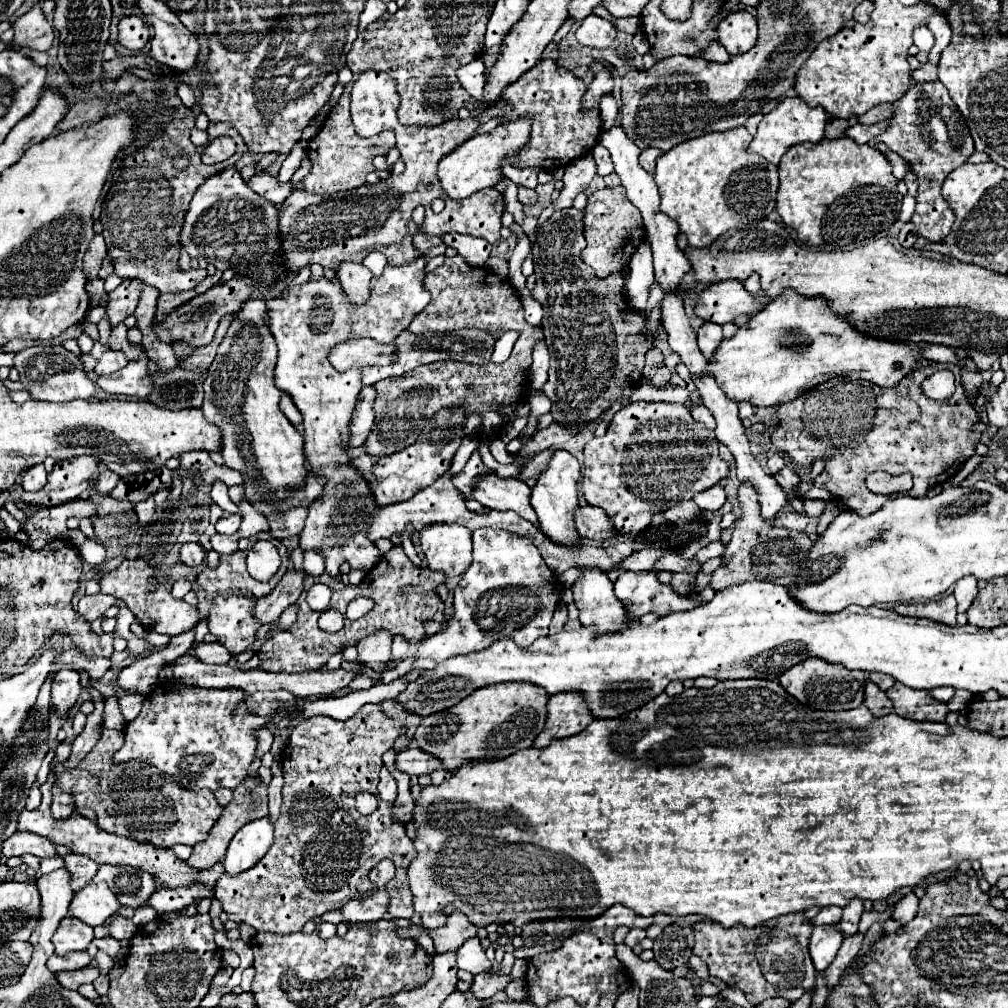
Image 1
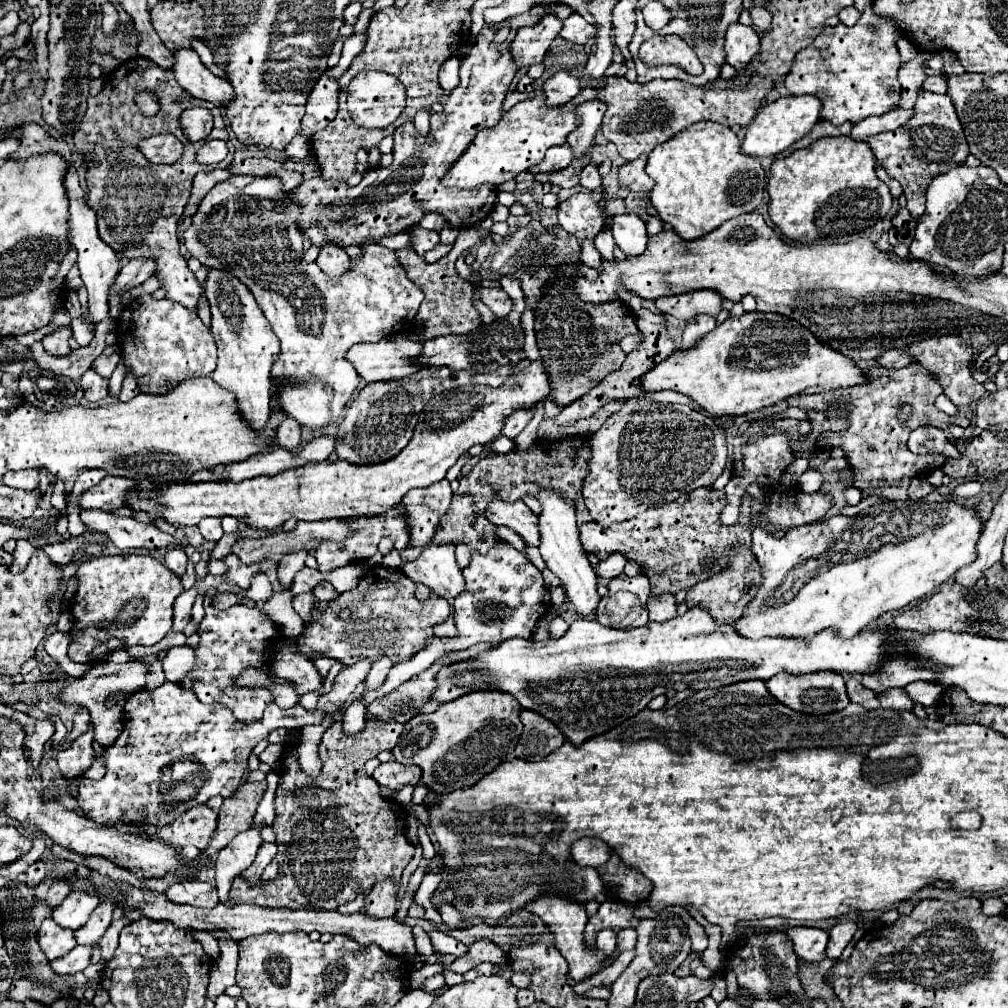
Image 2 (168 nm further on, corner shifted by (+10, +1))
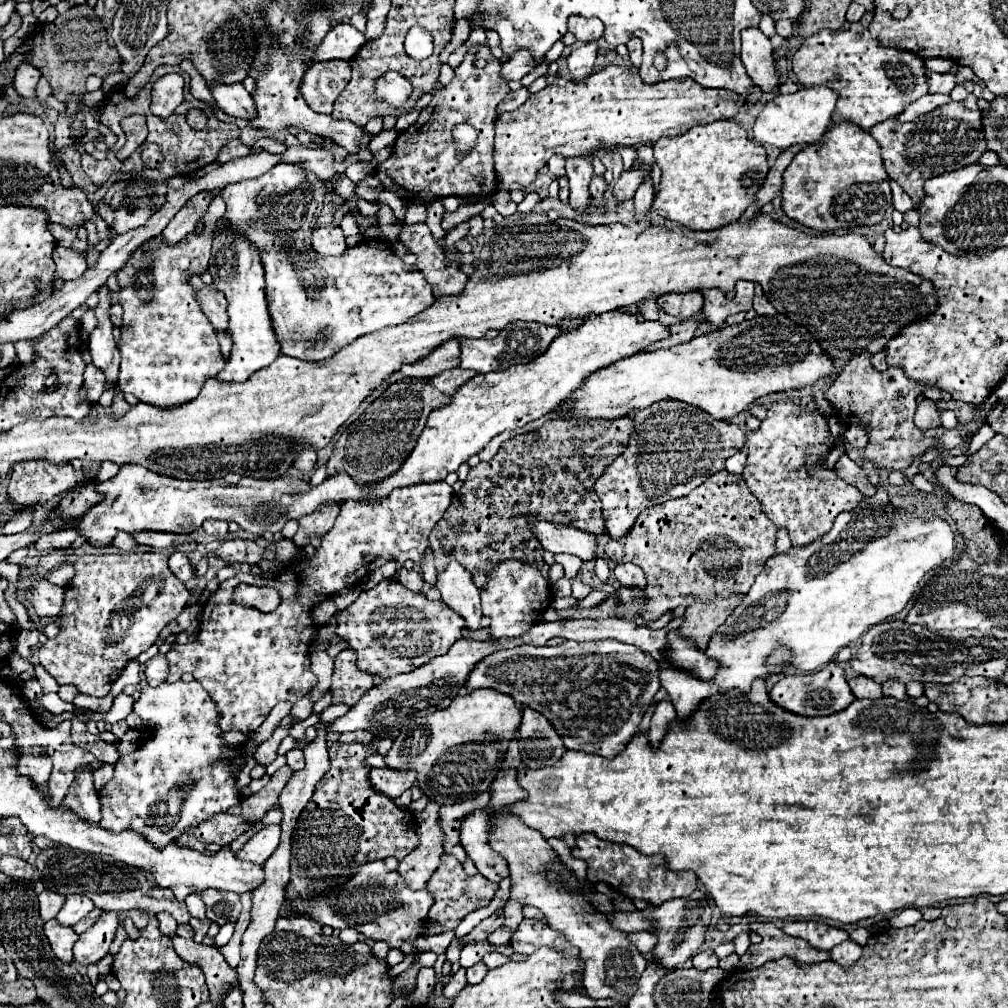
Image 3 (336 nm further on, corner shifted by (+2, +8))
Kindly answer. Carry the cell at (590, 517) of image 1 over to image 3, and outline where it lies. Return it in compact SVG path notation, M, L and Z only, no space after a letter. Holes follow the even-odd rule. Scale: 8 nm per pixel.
M720 471L708 477L690 495L666 501L664 505L650 507L640 513L628 535L610 539L606 543L606 555L614 561L632 561L638 565L648 581L646 597L650 603L640 611L646 621L658 619L664 611L676 609L678 605L690 605L694 599L728 597L732 593L748 593L758 573L764 569L768 557L776 553L776 527L760 511L760 501L748 491L740 475Z

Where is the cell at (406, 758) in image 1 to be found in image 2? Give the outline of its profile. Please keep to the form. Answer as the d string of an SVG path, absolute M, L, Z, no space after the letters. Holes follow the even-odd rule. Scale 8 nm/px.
M398 762L380 764L372 774L380 786L386 786L390 790L402 790L406 784L416 786L420 782L420 776L422 774L418 766L400 766Z

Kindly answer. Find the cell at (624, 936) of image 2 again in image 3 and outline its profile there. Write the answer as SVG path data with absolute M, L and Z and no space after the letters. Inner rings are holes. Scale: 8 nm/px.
M636 931L636 933L628 933L628 939L634 947L638 947L638 951L642 955L646 955L654 945L656 945L656 937L650 931Z

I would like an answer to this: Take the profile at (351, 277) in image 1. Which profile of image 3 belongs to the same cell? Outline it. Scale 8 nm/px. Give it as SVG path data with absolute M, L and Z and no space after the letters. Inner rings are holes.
M322 225L316 227L312 233L312 249L320 255L342 255L348 245L342 229L338 225Z

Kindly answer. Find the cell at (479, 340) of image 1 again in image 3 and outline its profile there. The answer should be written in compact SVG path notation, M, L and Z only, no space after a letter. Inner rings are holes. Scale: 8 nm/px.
M510 323L504 331L500 331L498 337L494 339L458 339L462 357L460 357L460 367L462 369L474 369L478 373L488 373L494 369L508 369L518 363L528 363L542 355L552 339L560 335L558 327L544 327L542 323Z

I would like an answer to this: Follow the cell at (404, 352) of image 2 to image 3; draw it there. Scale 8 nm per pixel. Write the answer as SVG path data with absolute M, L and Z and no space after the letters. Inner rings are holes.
M450 339L448 343L442 343L440 347L436 347L436 351L432 351L432 355L428 355L428 359L420 359L420 363L400 367L400 373L404 377L430 379L446 369L458 367L458 363L460 363L460 345L456 339Z

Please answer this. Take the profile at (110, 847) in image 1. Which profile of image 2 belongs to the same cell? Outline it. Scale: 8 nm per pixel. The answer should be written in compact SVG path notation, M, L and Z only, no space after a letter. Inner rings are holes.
M122 912L122 914L124 914L122 918L110 922L110 926L108 926L104 938L98 942L98 946L100 946L100 950L102 950L102 962L108 962L108 960L112 958L112 954L114 954L114 950L116 950L116 946L118 946L118 934L120 934L122 926L128 924L126 916L128 916L130 912Z

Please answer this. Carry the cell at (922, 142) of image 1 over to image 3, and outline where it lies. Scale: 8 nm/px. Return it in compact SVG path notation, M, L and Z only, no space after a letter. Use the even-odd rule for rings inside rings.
M970 93L964 101L950 101L944 107L938 107L936 111L916 121L900 123L896 119L888 119L872 127L870 135L882 147L882 159L890 179L898 181L898 185L910 195L916 207L924 199L924 183L928 179L942 175L946 171L972 165L986 151L980 115L982 113L976 105L976 95ZM936 117L946 117L946 119L936 119Z

